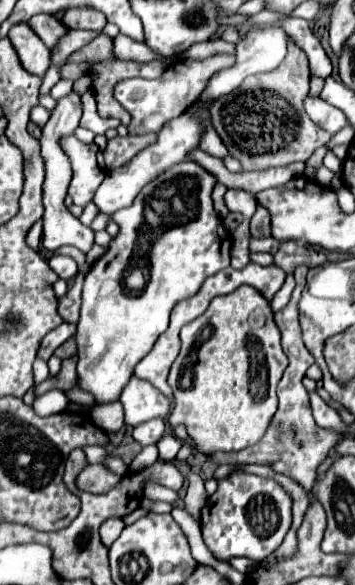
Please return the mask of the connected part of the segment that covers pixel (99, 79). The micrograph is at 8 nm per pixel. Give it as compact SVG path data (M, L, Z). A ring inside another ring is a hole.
M99 34L95 36L89 44L85 44L81 50L73 52L67 62L89 62L91 70L89 74L93 76L93 90L95 90L95 100L97 100L97 110L99 114L103 114L103 118L119 118L125 126L129 124L131 116L127 114L127 110L123 110L123 106L119 106L119 102L115 102L115 98L111 96L111 86L115 86L115 82L123 80L123 78L133 78L133 76L141 76L141 78L159 78L165 72L165 64L161 60L151 60L151 62L131 62L131 60L119 60L113 56L113 38L109 38L107 34ZM99 50L107 50L103 54L99 54Z

